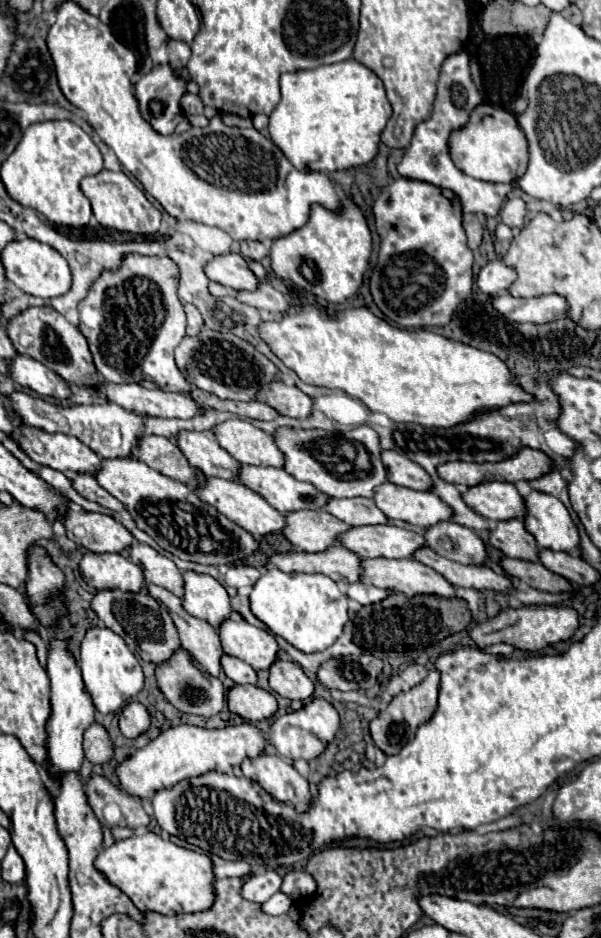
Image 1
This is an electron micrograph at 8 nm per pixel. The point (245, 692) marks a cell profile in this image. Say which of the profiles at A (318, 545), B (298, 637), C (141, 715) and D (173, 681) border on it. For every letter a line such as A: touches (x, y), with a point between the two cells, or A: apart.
A: apart
B: apart
C: apart
D: touches (225, 700)

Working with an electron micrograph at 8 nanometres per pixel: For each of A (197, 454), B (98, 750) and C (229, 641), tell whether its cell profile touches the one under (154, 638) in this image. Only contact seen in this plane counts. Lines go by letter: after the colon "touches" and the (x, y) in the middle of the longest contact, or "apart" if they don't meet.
A: apart
B: apart
C: apart

